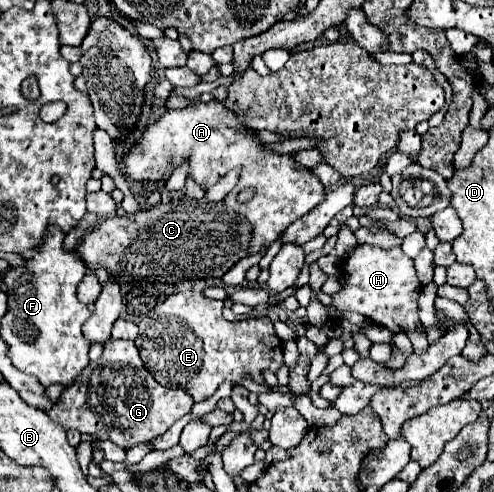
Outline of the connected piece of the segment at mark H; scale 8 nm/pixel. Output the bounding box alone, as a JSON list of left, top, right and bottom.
[330,246,426,334]

